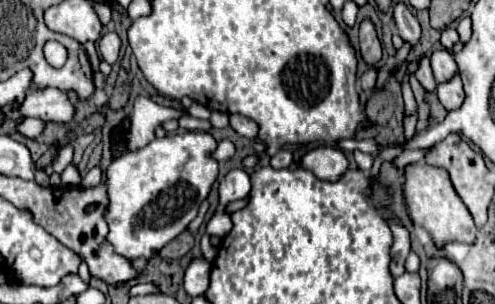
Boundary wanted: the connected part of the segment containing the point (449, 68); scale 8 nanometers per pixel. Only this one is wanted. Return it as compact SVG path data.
M448 50L432 52L430 60L432 60L432 72L434 72L436 82L446 82L458 72L458 66L456 66L456 62Z

